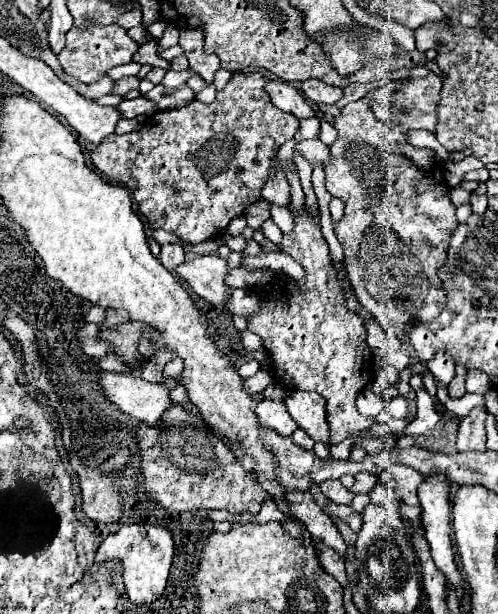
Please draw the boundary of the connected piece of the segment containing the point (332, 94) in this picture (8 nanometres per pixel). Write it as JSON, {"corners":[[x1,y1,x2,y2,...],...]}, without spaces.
{"corners":[[317,78,305,80,301,84,301,90,303,90,305,98,309,98,315,104,335,104,343,96,341,88,333,88,333,86,325,84,325,82,317,80]]}

